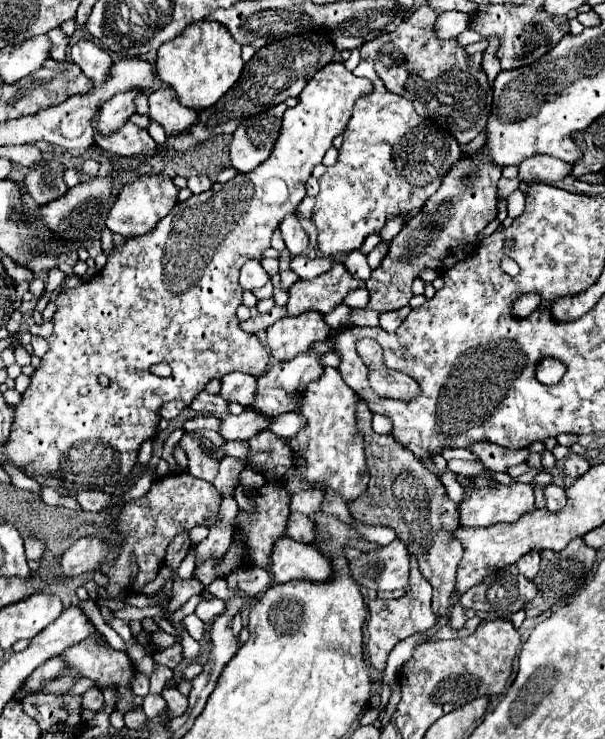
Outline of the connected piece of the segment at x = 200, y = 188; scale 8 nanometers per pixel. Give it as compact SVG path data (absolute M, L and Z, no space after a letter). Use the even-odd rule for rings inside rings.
M191 176L187 186L189 186L189 190L193 194L201 194L201 192L205 192L211 186L211 180L207 176Z

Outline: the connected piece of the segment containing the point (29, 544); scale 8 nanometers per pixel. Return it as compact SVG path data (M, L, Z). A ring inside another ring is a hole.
M31 536L25 538L25 554L29 560L39 560L43 550L45 550L45 544L41 544L41 540L31 538Z

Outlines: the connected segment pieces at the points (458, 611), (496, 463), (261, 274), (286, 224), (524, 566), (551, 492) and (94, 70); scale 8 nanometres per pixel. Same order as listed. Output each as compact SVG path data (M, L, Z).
M457 604L455 608L453 608L453 612L451 612L451 620L449 620L449 626L451 628L463 628L465 626L465 622L467 622L467 616L465 616L465 610Z
M491 442L473 444L473 446L469 446L469 450L473 450L481 458L481 464L491 472L507 472L507 468L525 462L531 454L529 448L507 450L507 448L501 448L497 444L491 444Z
M249 260L249 262L243 264L239 284L241 284L245 290L261 288L261 286L265 286L267 282L269 282L269 274L263 270L261 260Z
M295 212L289 214L289 216L285 216L285 220L281 222L279 230L281 230L281 234L283 234L283 240L285 240L287 250L289 250L293 256L299 256L299 254L303 254L303 252L307 250L307 246L309 246L309 236L307 236L307 232L301 228Z
M527 552L527 554L517 562L519 572L525 574L529 580L533 580L535 574L539 572L539 560L541 560L539 556L541 556L541 552Z
M557 484L545 486L545 498L547 498L547 508L549 508L549 510L561 510L561 508L567 504L565 488L561 488L561 486L557 486Z
M81 38L77 44L73 44L71 60L85 72L85 76L89 76L95 82L95 86L105 82L107 72L113 64L109 52L105 52L105 48L97 46L89 38Z

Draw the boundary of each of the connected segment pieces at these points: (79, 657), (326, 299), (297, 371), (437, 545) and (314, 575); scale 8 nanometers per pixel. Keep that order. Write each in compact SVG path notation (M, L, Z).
M93 632L93 636L89 636L89 640L83 640L81 644L75 644L75 646L69 646L63 654L61 654L61 660L65 660L65 664L69 664L69 670L71 674L79 674L79 676L85 676L89 680L93 680L101 690L105 688L115 688L117 690L117 704L115 704L115 710L125 714L133 708L137 708L133 704L133 690L131 690L131 680L135 676L135 668L133 668L133 662L131 658L125 654L125 652L119 652L115 648L111 648L105 640L105 636L101 632Z
M335 264L329 272L313 280L297 280L289 288L287 312L289 316L297 316L309 310L327 314L343 302L349 290L357 286L365 286L365 280L353 278L353 274L343 264Z
M331 340L321 342L321 344L313 344L313 348L307 354L299 354L297 358L293 358L289 362L275 362L269 372L265 372L263 376L257 378L257 396L253 398L251 408L255 412L265 414L265 416L279 416L279 414L291 412L297 406L297 396L301 394L305 384L309 380L315 380L317 376L321 376L323 366L319 364L319 356L323 352L329 352L329 350L333 350Z
M357 398L357 428L365 438L367 468L371 474L367 496L357 498L349 510L357 522L371 526L389 526L397 532L397 538L409 548L409 554L417 558L421 574L433 586L433 612L437 616L447 614L449 596L455 588L455 572L463 556L461 542L453 532L461 526L457 504L449 500L441 480L431 474L421 460L393 440L391 434L375 434L371 428L371 410L363 398Z
M289 536L277 538L271 556L271 572L275 582L289 582L297 578L327 580L333 570L329 560L315 548L315 544L303 544Z

